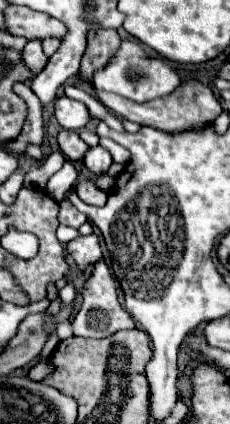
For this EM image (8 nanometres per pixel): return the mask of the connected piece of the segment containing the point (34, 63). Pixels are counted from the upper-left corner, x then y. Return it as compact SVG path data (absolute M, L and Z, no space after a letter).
M29 40L27 42L27 46L23 48L23 62L27 62L27 66L29 68L33 68L35 72L39 72L39 70L43 70L45 68L45 64L47 64L47 56L43 54L43 50L41 50L41 40Z

